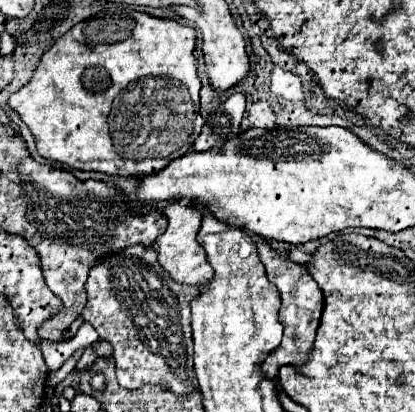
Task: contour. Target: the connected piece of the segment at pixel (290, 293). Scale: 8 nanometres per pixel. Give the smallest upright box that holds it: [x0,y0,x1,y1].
[261,241,323,379]

